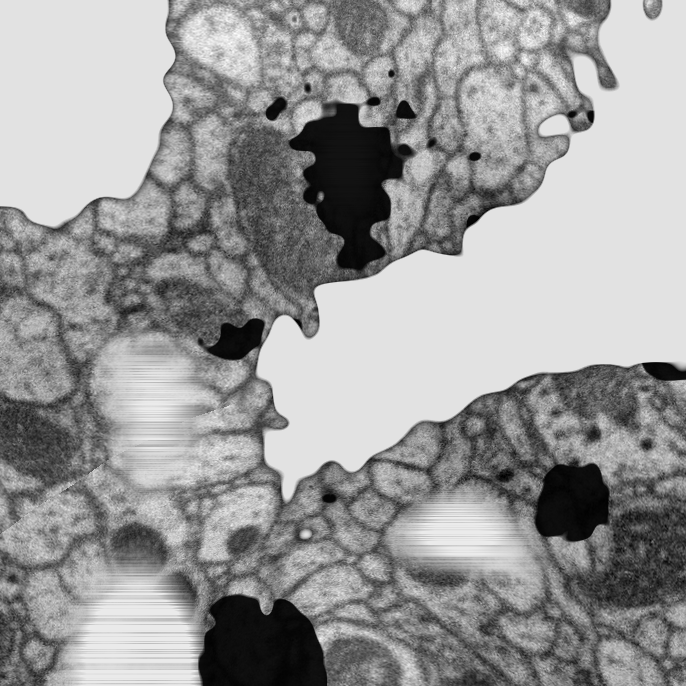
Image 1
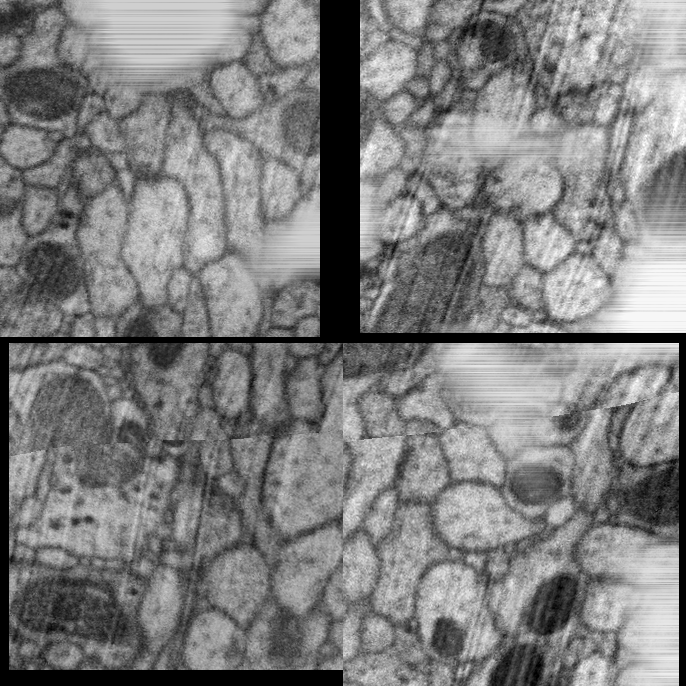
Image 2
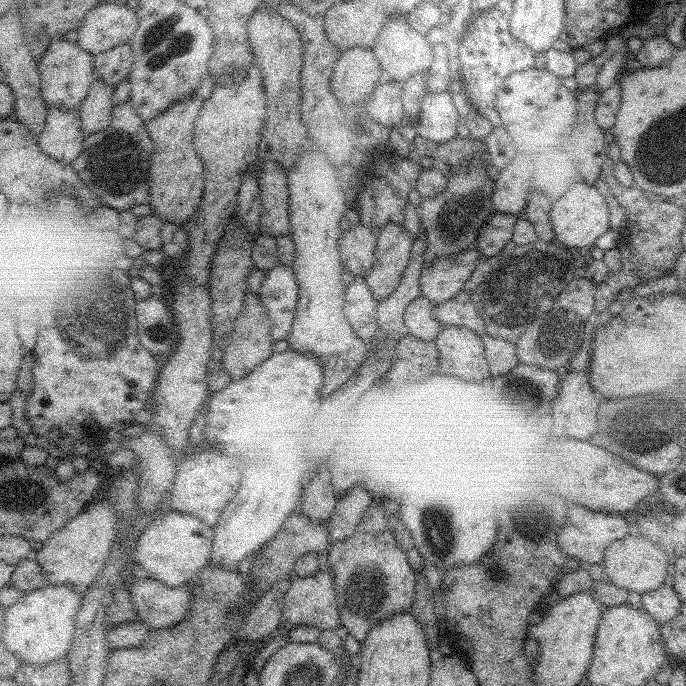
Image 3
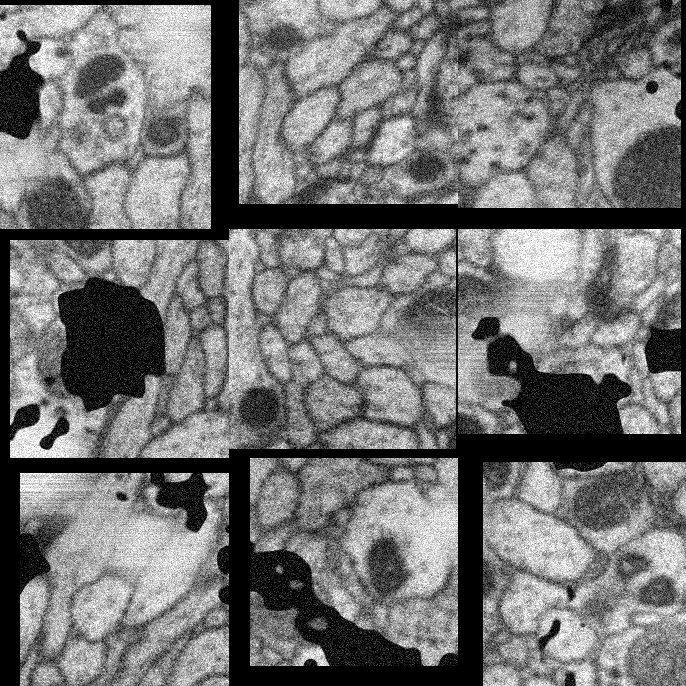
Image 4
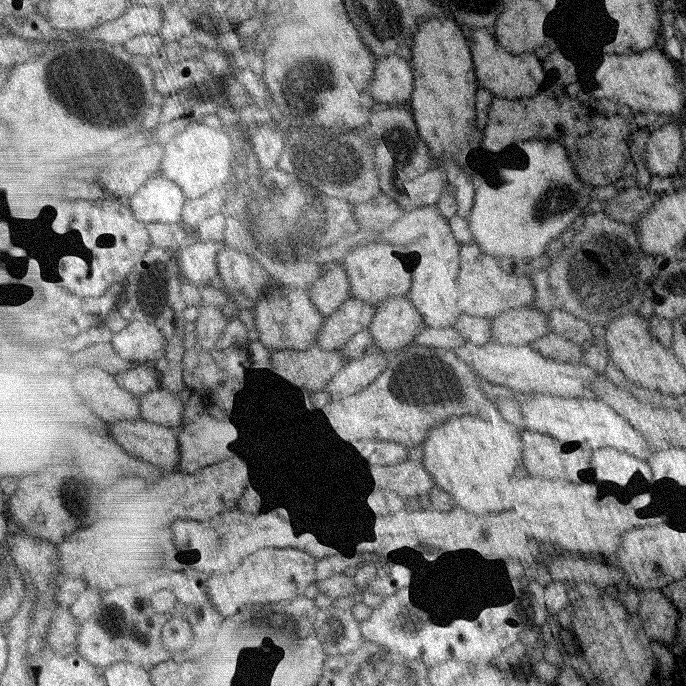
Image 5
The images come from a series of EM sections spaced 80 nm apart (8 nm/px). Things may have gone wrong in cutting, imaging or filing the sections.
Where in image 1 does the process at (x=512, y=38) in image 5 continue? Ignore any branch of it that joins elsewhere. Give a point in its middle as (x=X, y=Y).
(x=55, y=615)

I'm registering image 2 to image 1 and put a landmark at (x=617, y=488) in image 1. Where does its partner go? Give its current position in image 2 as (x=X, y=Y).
(x=106, y=555)

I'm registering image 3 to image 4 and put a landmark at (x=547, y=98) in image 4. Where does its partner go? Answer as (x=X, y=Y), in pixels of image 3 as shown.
(x=572, y=85)

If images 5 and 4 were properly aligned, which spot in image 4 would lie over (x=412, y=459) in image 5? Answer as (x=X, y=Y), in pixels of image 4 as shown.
(x=199, y=406)

